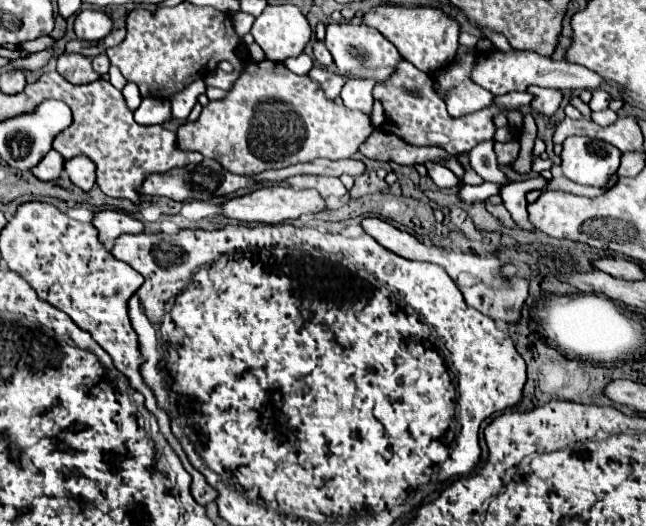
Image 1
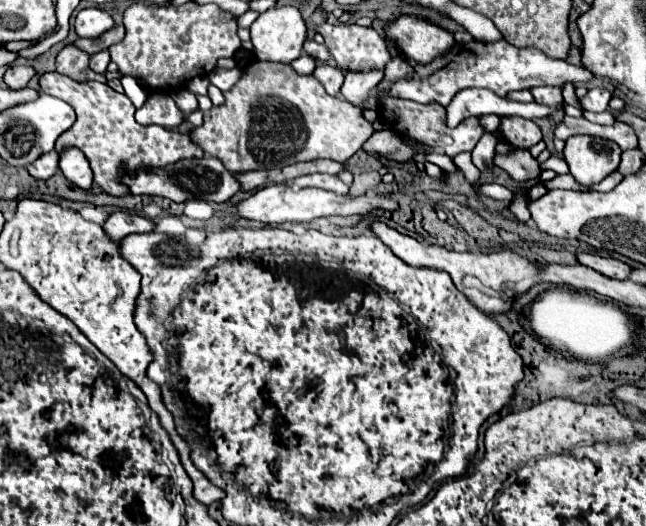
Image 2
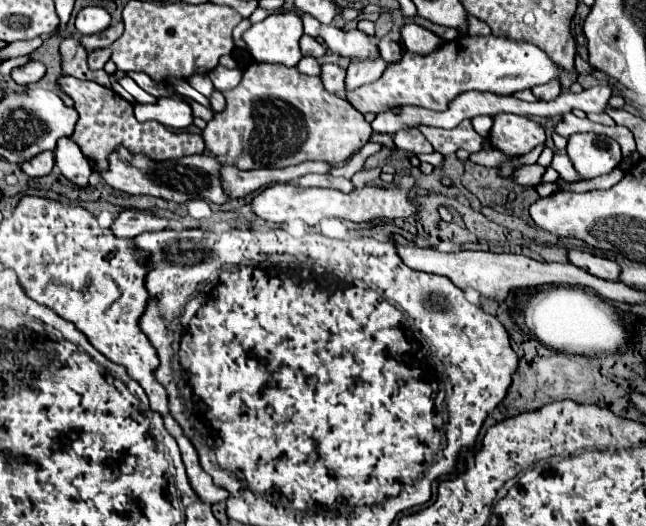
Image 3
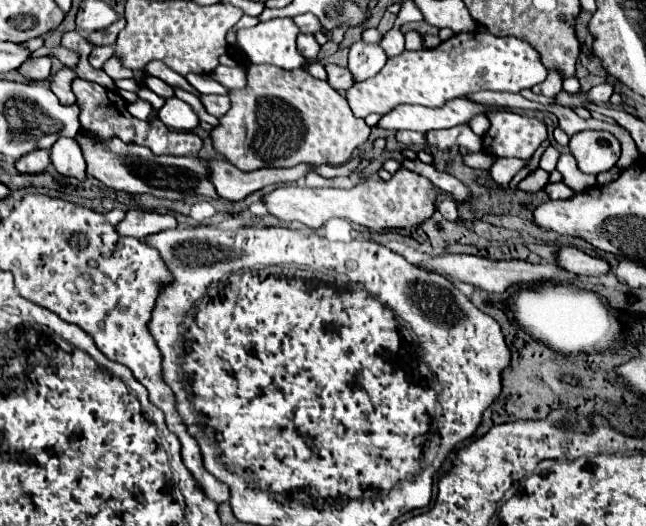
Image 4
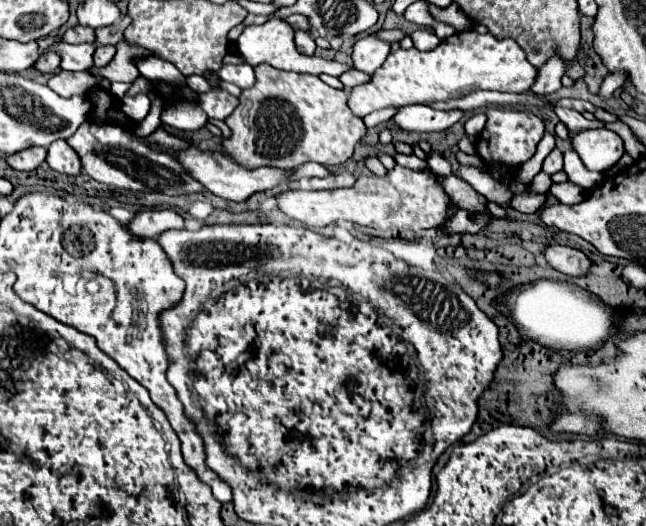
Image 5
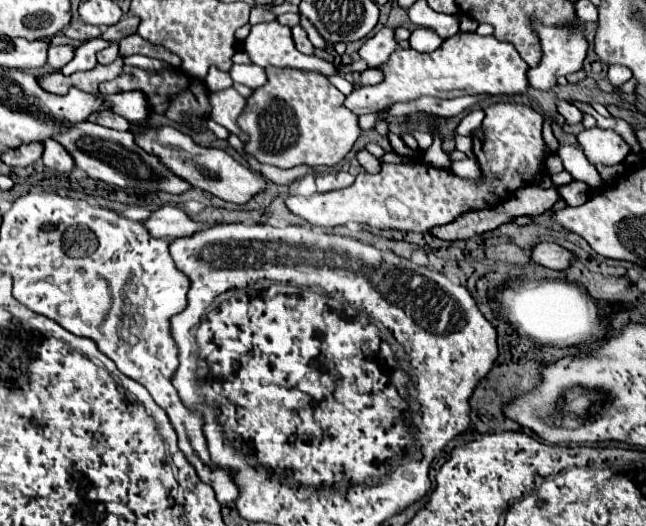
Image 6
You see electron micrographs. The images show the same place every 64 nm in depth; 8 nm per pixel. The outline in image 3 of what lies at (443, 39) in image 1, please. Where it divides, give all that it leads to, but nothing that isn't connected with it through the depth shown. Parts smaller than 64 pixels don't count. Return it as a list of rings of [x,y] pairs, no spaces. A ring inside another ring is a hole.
[[[418,24],[402,26],[402,38],[404,38],[404,46],[406,46],[408,52],[426,54],[426,52],[436,50],[442,44],[442,40],[436,34],[432,34],[430,30],[426,30]]]

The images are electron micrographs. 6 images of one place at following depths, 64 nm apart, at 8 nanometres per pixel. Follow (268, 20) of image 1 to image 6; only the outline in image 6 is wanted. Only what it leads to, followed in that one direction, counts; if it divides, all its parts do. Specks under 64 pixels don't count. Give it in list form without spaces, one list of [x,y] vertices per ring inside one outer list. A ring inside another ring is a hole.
[[[268,22],[268,24],[256,24],[252,26],[250,30],[250,36],[244,40],[244,50],[250,54],[250,58],[254,60],[254,64],[266,68],[266,66],[278,66],[278,68],[300,68],[300,70],[316,70],[316,72],[322,72],[326,76],[339,75],[344,76],[346,72],[362,72],[369,69],[367,63],[360,59],[358,62],[354,62],[351,65],[340,63],[338,68],[334,68],[334,64],[318,58],[318,56],[306,56],[302,52],[296,50],[294,46],[294,40],[292,40],[292,34],[290,34],[290,28],[288,26],[282,26],[278,22]]]

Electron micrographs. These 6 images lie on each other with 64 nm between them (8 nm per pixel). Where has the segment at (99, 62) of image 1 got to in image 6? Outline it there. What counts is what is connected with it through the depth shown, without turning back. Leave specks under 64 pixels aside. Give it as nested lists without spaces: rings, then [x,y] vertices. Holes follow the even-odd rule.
[[[112,44],[112,46],[104,48],[104,50],[100,50],[100,52],[96,54],[96,58],[98,58],[100,64],[110,64],[110,62],[114,62],[114,60],[118,58],[118,44]]]

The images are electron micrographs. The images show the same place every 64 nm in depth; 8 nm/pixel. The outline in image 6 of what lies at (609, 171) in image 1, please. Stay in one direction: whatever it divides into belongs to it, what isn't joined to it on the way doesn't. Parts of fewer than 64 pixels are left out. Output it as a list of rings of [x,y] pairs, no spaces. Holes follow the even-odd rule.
[[[598,126],[582,130],[578,134],[578,142],[592,164],[620,164],[630,154],[630,144],[620,134],[614,130],[602,130]]]

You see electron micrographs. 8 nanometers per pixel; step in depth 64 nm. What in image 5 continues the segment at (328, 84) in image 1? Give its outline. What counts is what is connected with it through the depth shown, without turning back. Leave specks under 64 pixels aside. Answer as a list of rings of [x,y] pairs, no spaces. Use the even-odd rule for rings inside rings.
[[[350,70],[350,72],[342,74],[340,80],[344,82],[346,90],[350,90],[350,88],[354,88],[354,86],[358,86],[358,84],[366,84],[366,82],[370,82],[372,76],[366,74],[366,72],[360,72],[360,70]]]

